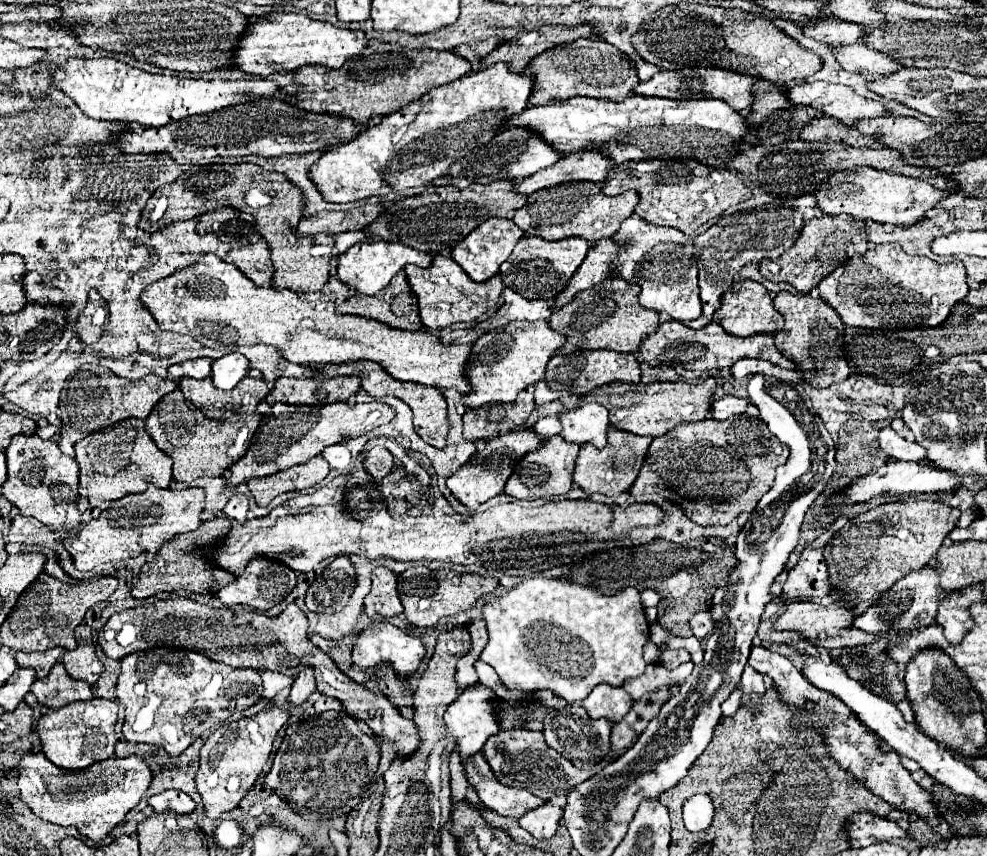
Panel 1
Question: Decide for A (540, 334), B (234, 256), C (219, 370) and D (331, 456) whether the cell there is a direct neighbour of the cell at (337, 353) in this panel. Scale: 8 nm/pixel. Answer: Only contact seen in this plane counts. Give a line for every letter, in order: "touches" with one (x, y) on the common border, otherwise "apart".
A: touches (463, 372)
B: touches (244, 274)
C: touches (230, 351)
D: apart

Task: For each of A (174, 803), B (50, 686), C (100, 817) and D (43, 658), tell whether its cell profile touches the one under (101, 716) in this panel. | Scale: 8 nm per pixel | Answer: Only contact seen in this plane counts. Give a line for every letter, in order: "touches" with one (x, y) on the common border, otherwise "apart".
A: apart
B: touches (69, 703)
C: touches (72, 769)
D: apart

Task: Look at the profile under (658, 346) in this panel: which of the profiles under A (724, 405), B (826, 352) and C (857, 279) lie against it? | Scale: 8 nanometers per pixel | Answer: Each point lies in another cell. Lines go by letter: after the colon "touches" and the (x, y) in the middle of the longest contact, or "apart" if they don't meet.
A: apart
B: touches (783, 354)
C: apart

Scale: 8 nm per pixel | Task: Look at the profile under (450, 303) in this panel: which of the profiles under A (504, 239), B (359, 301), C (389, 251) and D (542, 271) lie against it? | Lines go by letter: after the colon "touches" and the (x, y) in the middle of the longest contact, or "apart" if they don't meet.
A: touches (467, 273)
B: touches (415, 296)
C: touches (418, 265)
D: touches (501, 280)

